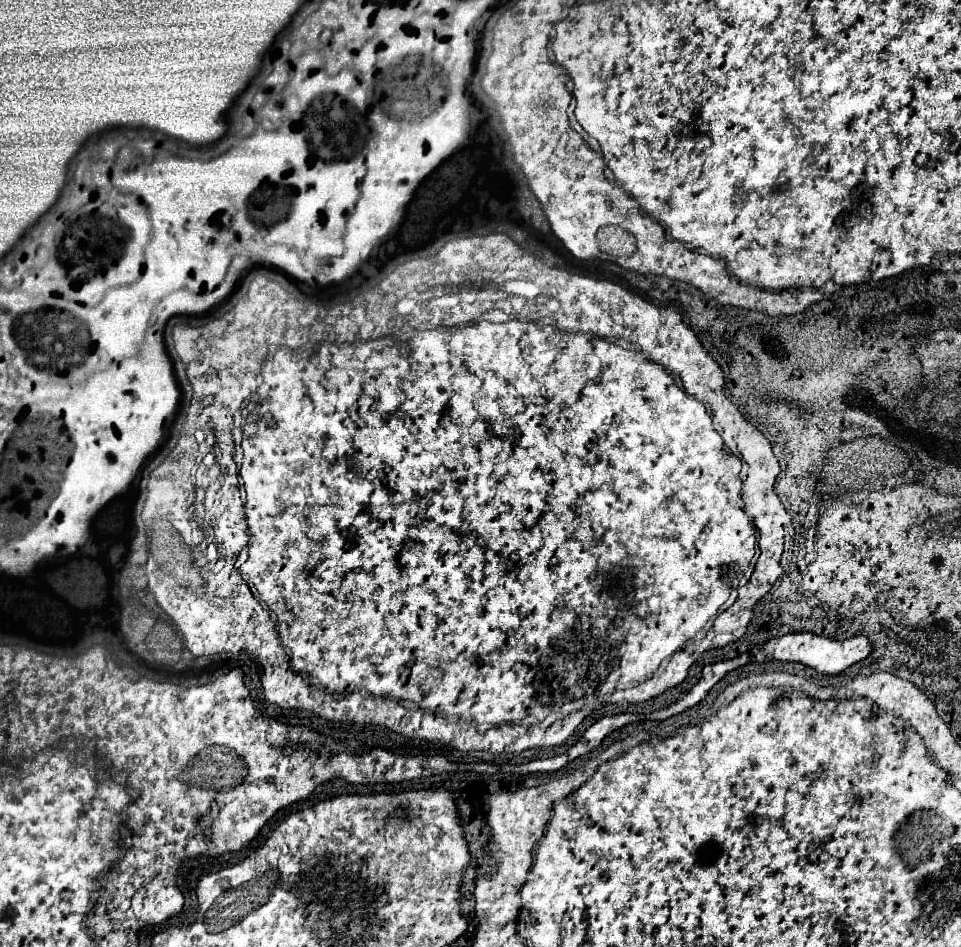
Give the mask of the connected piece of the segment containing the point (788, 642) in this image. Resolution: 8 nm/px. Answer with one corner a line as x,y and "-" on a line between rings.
791,633
791,635
783,635
783,637
773,639
773,643
769,643
769,647
771,645
773,645
773,649
769,649
769,651
775,659
805,663
805,665
809,665
809,667
813,667
825,675
839,675
845,669
849,669
853,663
865,659
873,651
873,643
863,635
855,635
855,637
849,637
845,641
835,641
835,639
819,637
813,633

